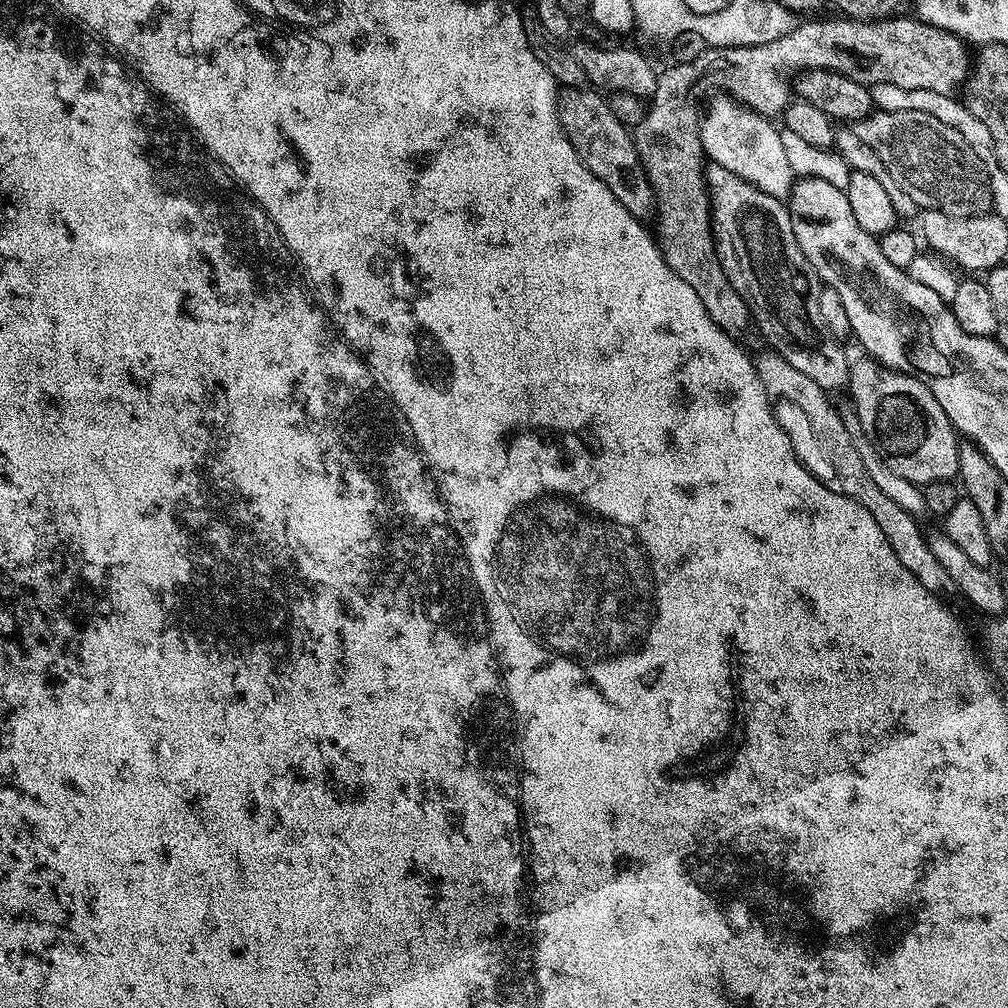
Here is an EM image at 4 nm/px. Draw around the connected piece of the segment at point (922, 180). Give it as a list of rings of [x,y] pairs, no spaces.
[[[878,110],[859,121],[854,130],[882,158],[882,166],[907,187],[917,209],[938,210],[954,218],[987,216],[993,211],[986,166],[982,166],[982,158],[974,154],[970,142],[954,126],[946,126],[946,122],[938,122],[938,118],[922,114],[922,110]]]

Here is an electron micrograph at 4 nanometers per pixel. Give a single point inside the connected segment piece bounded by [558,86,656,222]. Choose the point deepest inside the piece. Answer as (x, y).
(604, 145)

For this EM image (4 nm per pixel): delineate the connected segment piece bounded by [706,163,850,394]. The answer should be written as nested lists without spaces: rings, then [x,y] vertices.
[[[709,163],[706,168],[706,183],[710,197],[710,223],[712,235],[716,238],[716,253],[722,262],[722,270],[726,270],[726,278],[730,278],[730,286],[742,294],[749,312],[752,314],[754,328],[764,335],[771,351],[780,356],[794,370],[802,370],[806,378],[814,378],[818,386],[825,392],[835,393],[835,388],[843,389],[848,383],[850,359],[844,353],[845,345],[830,334],[826,322],[822,322],[822,313],[818,306],[818,294],[822,287],[816,277],[814,266],[802,254],[802,246],[798,246],[798,238],[794,238],[792,213],[789,205],[783,200],[774,198],[762,190],[758,190],[750,182],[730,174],[722,166]]]

